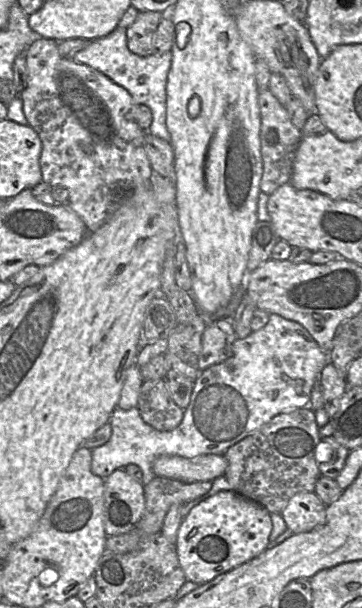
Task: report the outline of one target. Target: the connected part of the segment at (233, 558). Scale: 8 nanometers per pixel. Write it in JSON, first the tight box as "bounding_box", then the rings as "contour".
{"bounding_box":[176,491,271,584],"contour":[[[219,491],[202,501],[184,517],[176,549],[188,581],[205,584],[255,558],[270,546],[271,512],[234,491]]]}

